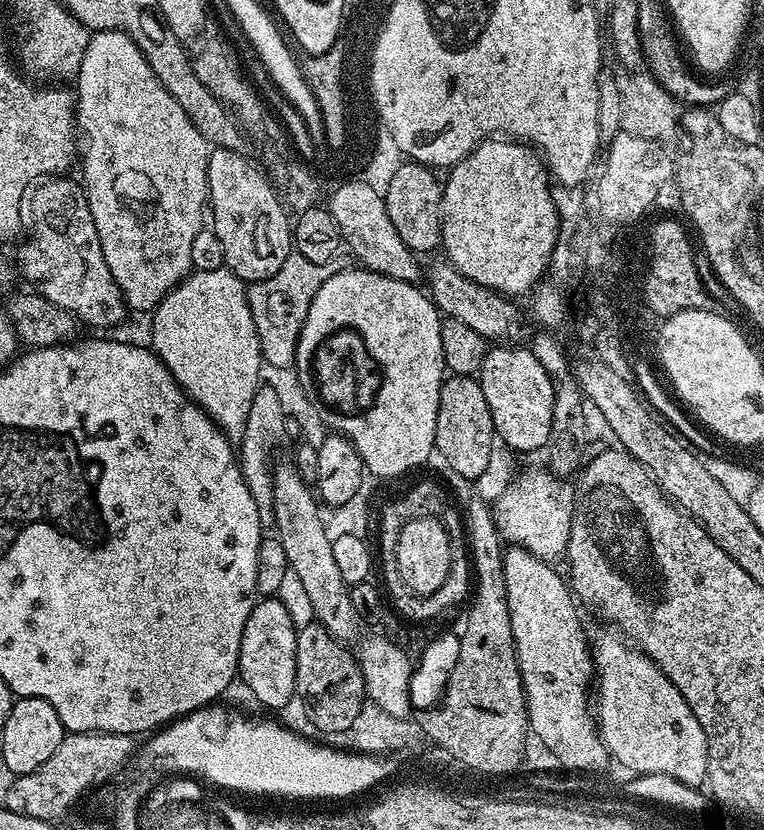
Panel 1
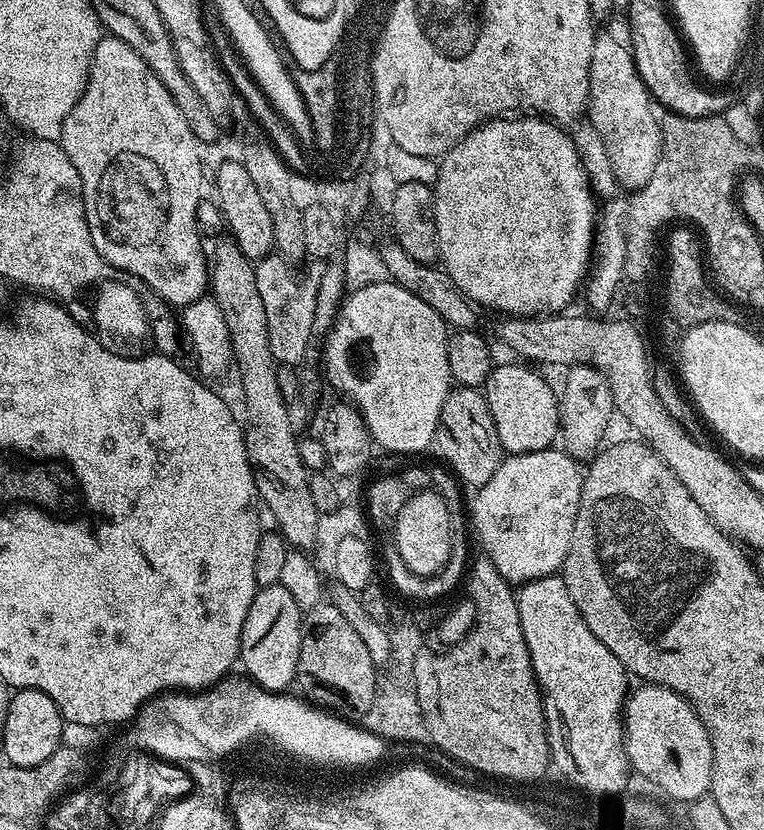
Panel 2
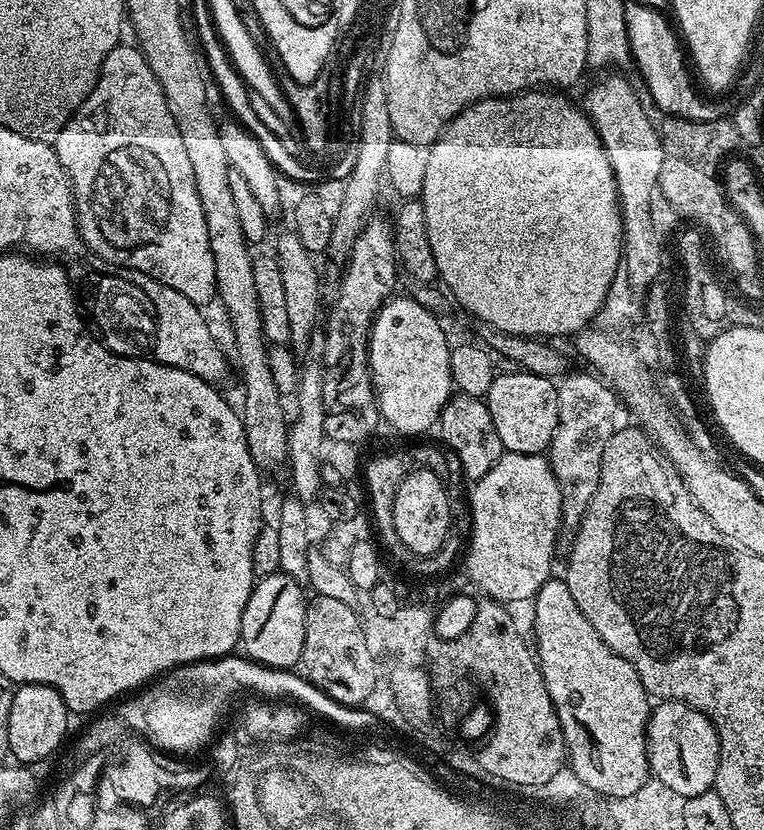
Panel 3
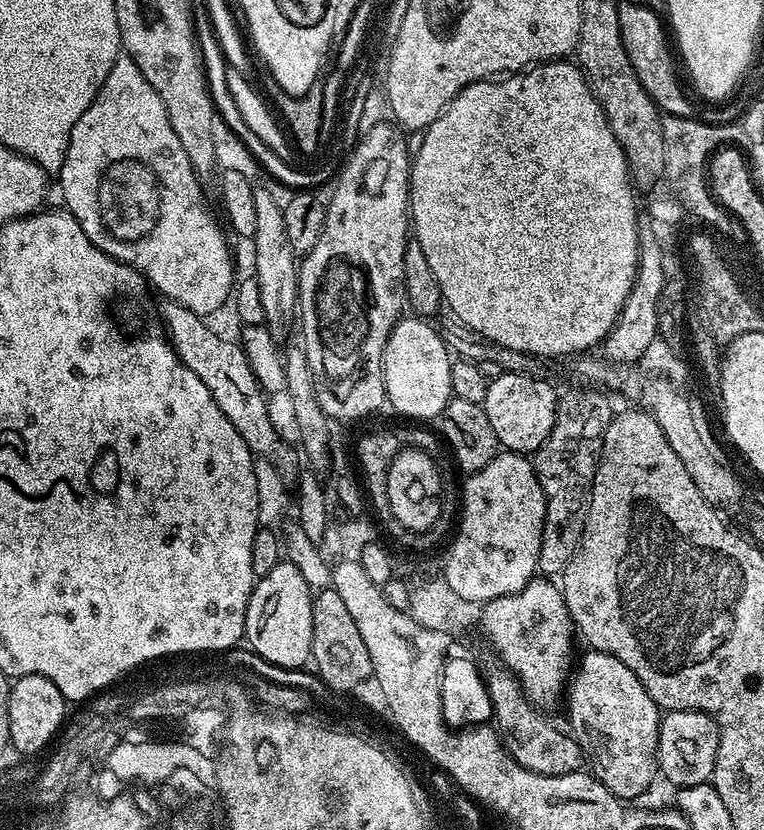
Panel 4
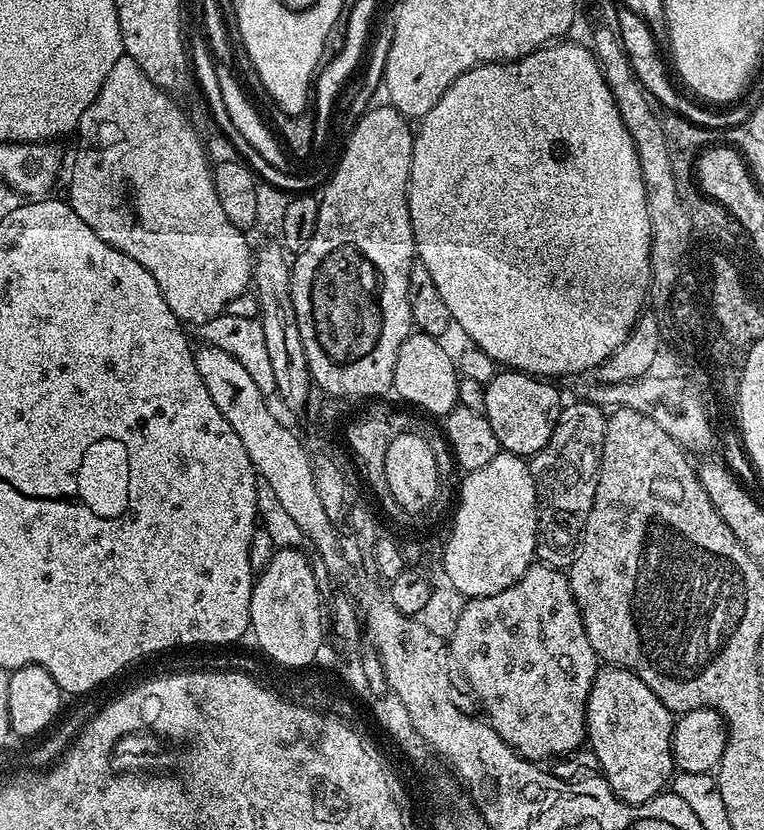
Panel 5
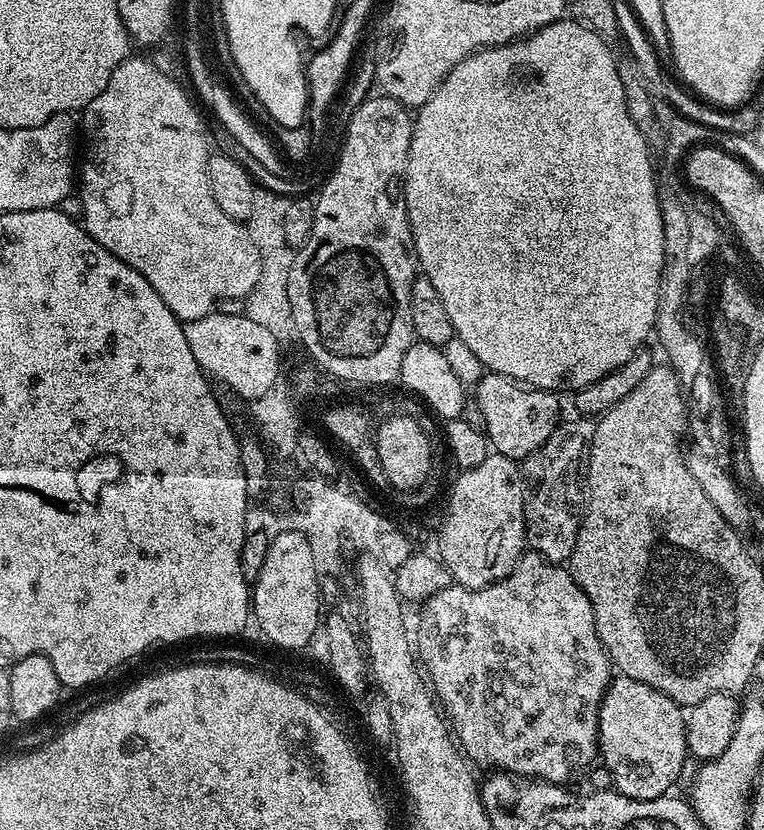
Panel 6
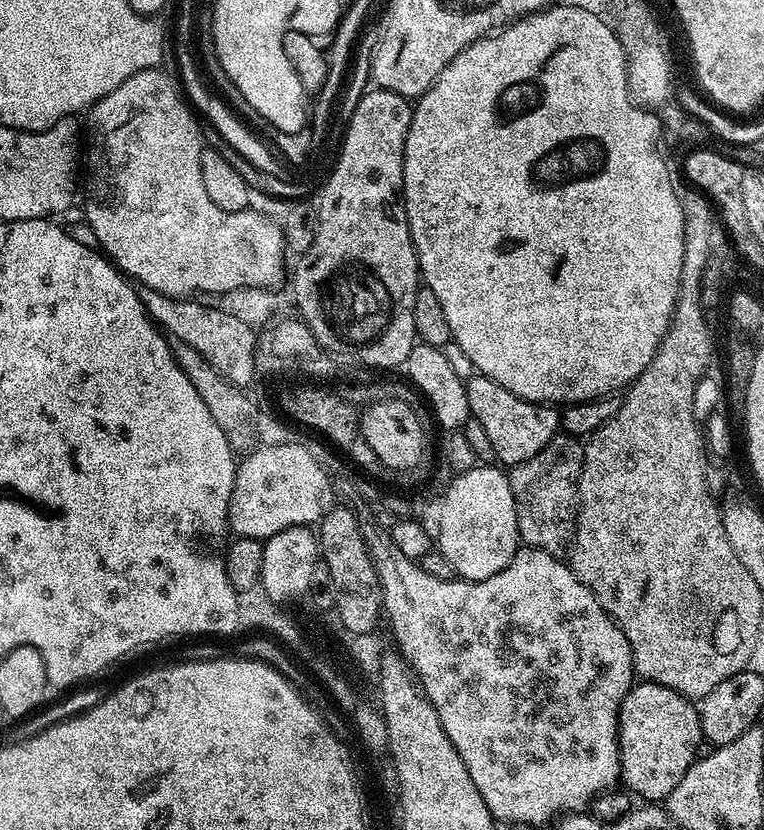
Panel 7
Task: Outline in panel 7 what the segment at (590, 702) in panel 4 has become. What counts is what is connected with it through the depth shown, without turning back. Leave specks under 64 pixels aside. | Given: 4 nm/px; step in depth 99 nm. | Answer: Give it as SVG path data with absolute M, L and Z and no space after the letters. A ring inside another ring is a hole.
M633 683L620 707L620 780L632 792L637 792L644 802L664 802L682 782L686 770L695 764L700 744L704 740L700 713L691 699L661 684Z

